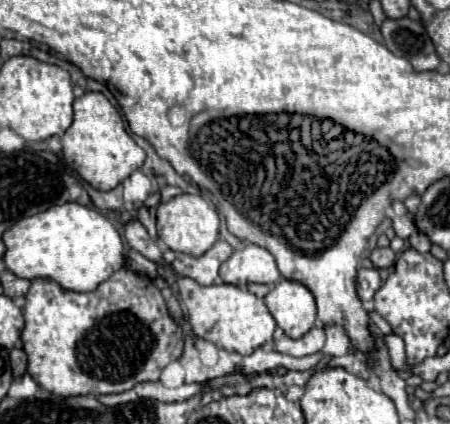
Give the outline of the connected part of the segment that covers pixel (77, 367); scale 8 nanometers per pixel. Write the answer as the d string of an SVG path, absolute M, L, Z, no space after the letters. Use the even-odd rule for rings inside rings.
M121 268L93 292L71 292L49 278L35 278L25 298L25 328L21 342L29 360L27 372L41 388L57 396L117 394L141 382L155 382L161 370L183 354L183 328L173 320L161 290L151 278L129 268Z

